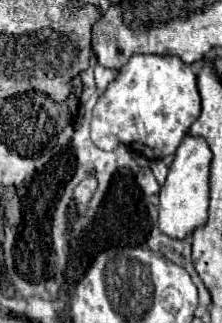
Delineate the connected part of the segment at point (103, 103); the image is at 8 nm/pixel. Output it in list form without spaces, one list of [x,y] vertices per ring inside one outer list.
[[[134,54],[108,84],[104,94],[98,98],[92,116],[92,142],[102,150],[114,150],[118,144],[124,144],[132,150],[142,152],[148,160],[164,158],[174,154],[190,124],[200,114],[200,94],[196,84],[196,74],[176,56],[160,54]]]

